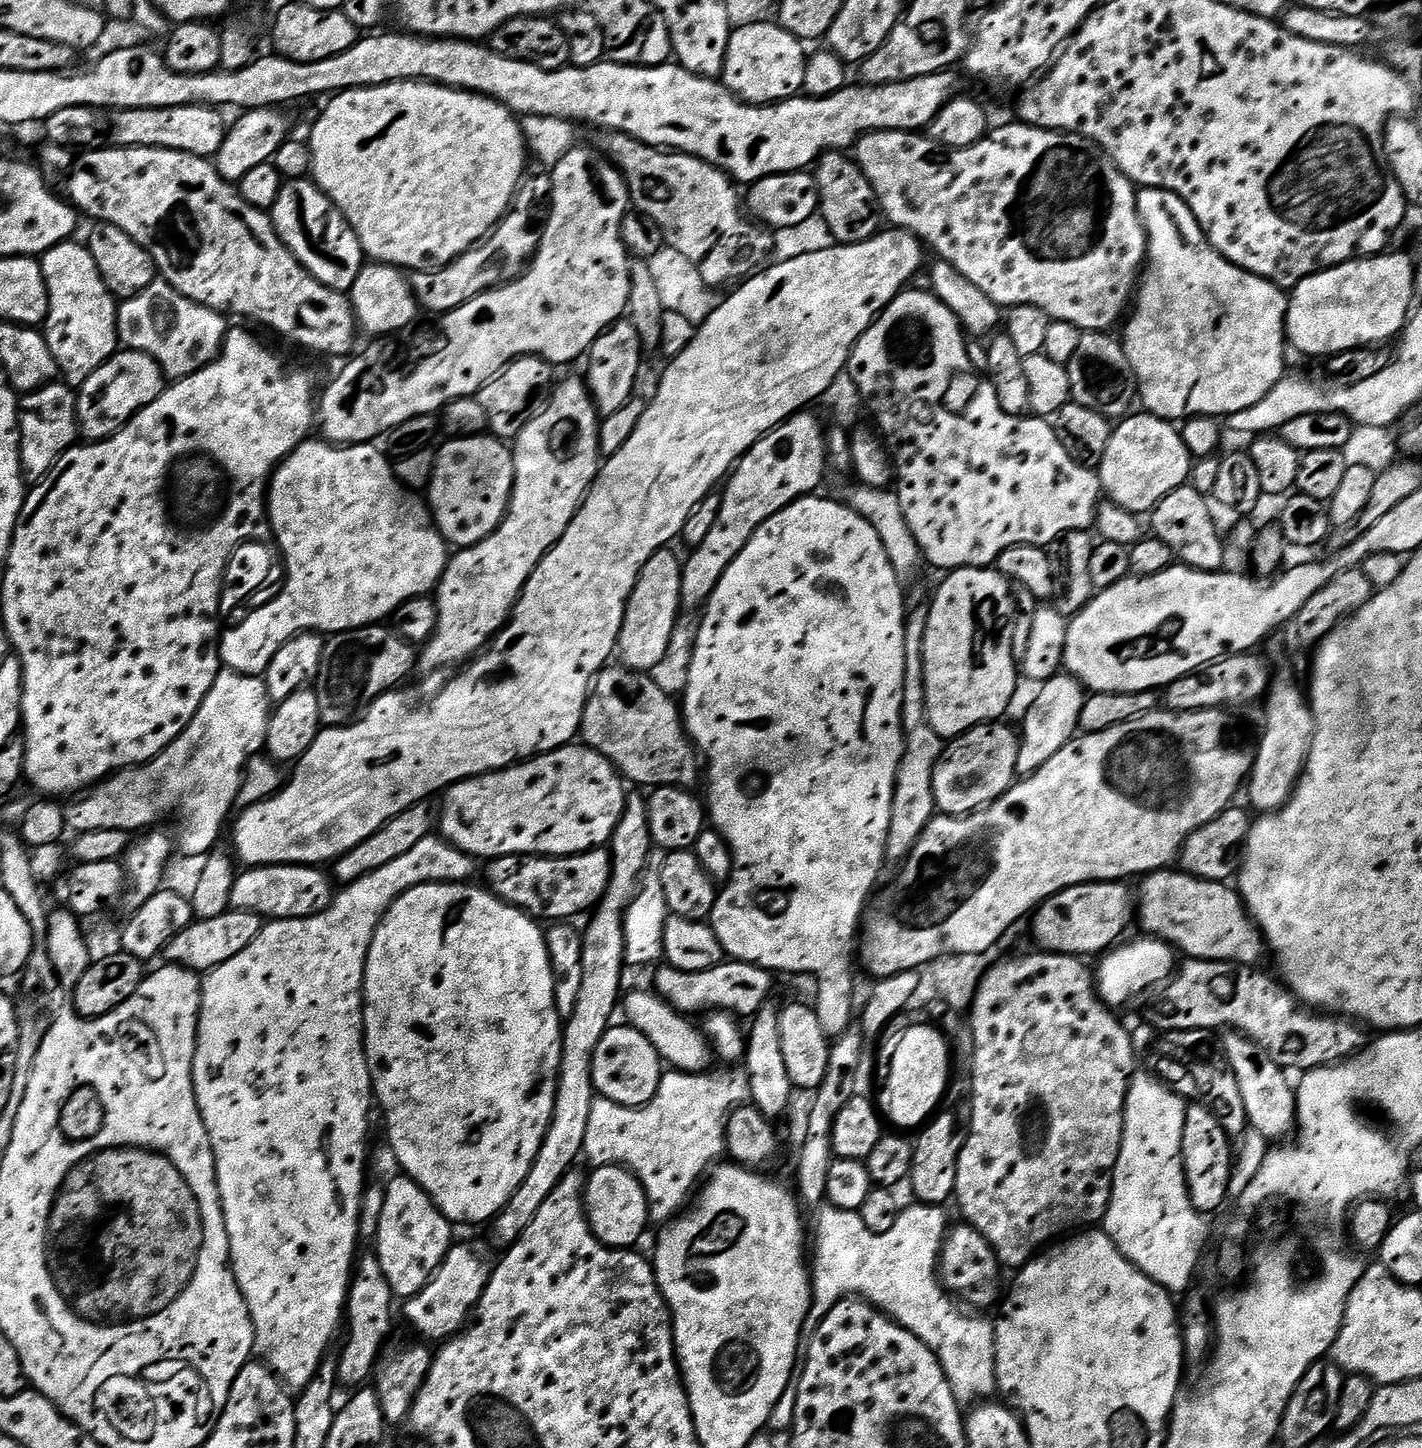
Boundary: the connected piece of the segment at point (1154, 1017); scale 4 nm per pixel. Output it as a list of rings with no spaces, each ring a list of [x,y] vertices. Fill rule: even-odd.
[[[1191,958],[1185,959],[1183,964],[1179,971],[1167,981],[1168,993],[1165,994],[1164,1000],[1158,1001],[1148,1012],[1148,1020],[1157,1028],[1157,1033],[1224,1028],[1223,1030],[1238,1032],[1241,1036],[1253,1040],[1279,1068],[1285,1070],[1300,1068],[1301,1073],[1341,1063],[1348,1057],[1364,1051],[1366,1047],[1365,1029],[1359,1023],[1341,1018],[1336,1014],[1317,1014],[1301,1006],[1296,997],[1277,979],[1271,980],[1266,973],[1256,972],[1260,970],[1255,967],[1247,964],[1229,964],[1226,960],[1193,960]]]

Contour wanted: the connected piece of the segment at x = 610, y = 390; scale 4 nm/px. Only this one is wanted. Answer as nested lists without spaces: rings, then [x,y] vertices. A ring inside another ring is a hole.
[[[627,318],[617,320],[588,349],[586,383],[588,393],[592,396],[592,402],[601,417],[622,410],[622,406],[626,406],[626,402],[633,399],[635,392],[632,391],[635,390],[636,379],[640,376],[640,352],[642,353],[640,335],[636,327],[632,325],[632,321]]]

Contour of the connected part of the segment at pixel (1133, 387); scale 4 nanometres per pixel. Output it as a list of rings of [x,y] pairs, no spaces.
[[[1085,332],[1078,342],[1074,358],[1066,365],[1072,400],[1109,418],[1123,418],[1133,411],[1138,385],[1123,343],[1108,332]]]

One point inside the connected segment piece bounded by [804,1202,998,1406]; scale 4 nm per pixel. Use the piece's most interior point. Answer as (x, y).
(897, 1272)

